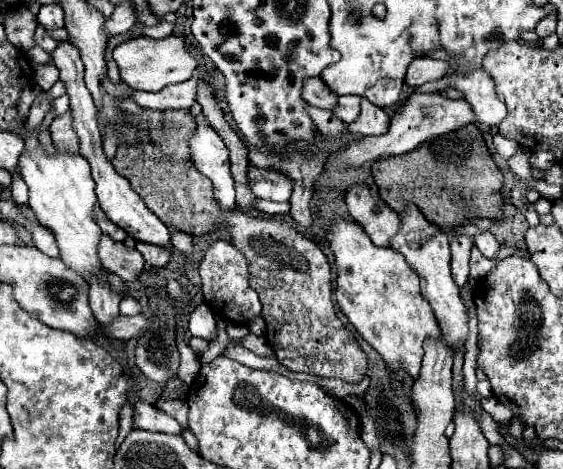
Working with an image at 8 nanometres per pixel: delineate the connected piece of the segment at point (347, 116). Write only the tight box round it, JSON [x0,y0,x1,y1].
[333,96,361,124]

